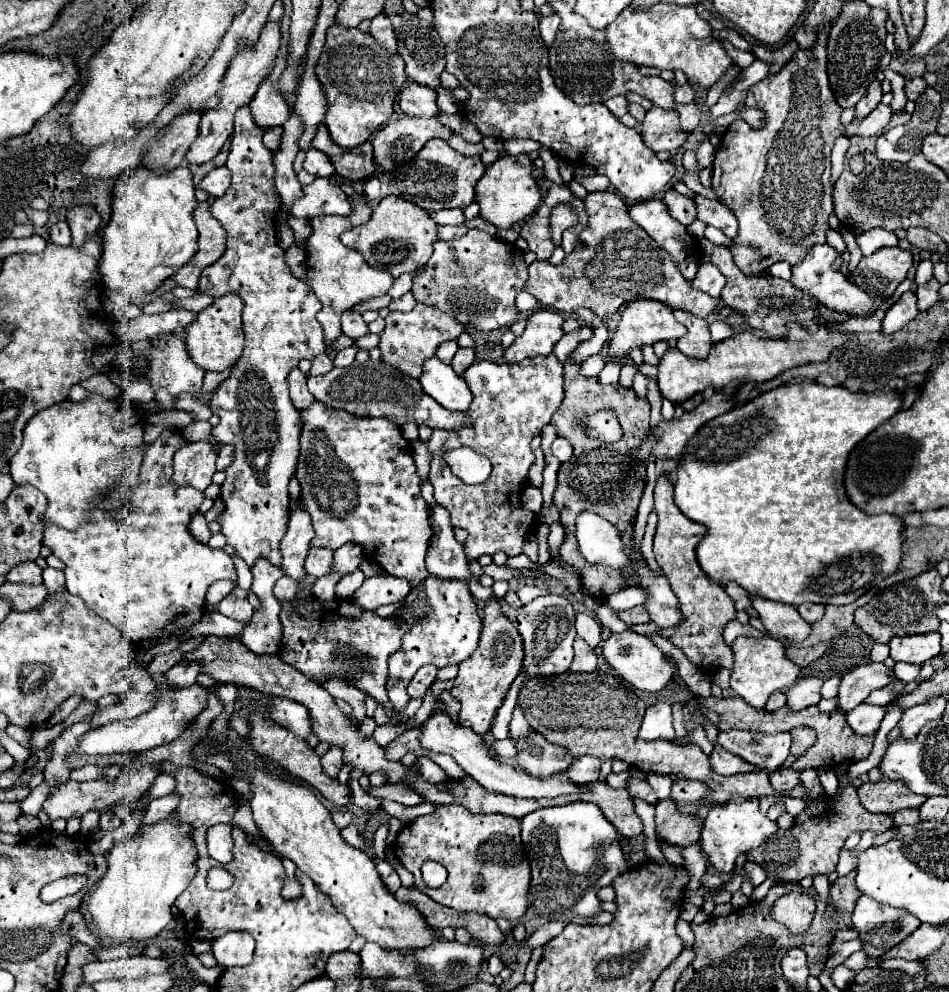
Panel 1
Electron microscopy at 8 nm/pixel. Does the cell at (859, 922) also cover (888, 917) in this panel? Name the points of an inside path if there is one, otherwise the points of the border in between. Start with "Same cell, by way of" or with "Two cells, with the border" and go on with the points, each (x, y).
Same cell, by way of (873, 918)

